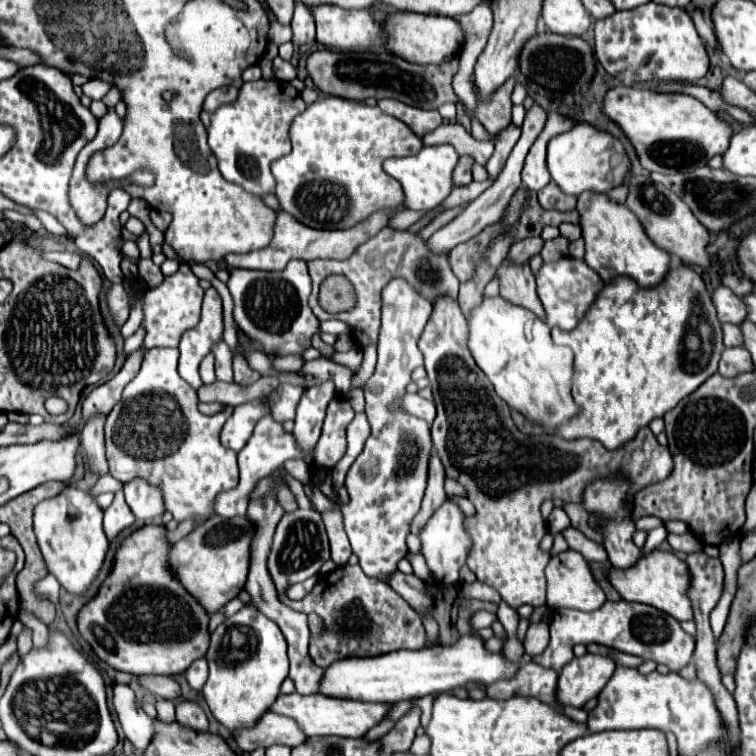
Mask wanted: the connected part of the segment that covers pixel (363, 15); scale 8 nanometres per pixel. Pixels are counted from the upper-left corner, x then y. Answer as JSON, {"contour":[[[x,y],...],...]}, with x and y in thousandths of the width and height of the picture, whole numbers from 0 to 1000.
{"contour":[[[421,7],[413,12],[421,57],[442,67],[474,67],[508,60],[508,44],[495,30],[489,15]]]}

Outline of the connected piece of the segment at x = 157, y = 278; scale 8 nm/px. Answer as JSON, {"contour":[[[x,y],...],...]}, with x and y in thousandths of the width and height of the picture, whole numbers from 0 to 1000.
{"contour":[[[185,343],[185,348],[183,348],[183,366],[196,382],[204,382],[204,380],[209,380],[217,372],[217,364],[214,364],[212,353],[204,351],[198,343]]]}

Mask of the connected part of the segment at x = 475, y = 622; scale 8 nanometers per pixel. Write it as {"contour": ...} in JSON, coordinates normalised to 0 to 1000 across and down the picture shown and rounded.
{"contour":[[[630,808],[622,819],[622,827],[627,835],[632,832],[640,832],[640,829],[648,829],[651,821],[656,821],[656,813],[653,811],[646,811],[646,808]]]}

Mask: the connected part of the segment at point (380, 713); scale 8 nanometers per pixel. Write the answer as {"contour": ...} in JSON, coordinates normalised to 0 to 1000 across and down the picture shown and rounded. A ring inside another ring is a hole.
{"contour":[[[423,917],[415,919],[368,919],[357,940],[386,948],[394,954],[397,964],[407,972],[444,972],[444,975],[479,975],[484,972],[495,959],[500,959],[513,943],[519,933],[516,930],[479,930],[468,925],[444,925],[444,922],[431,922]]]}

